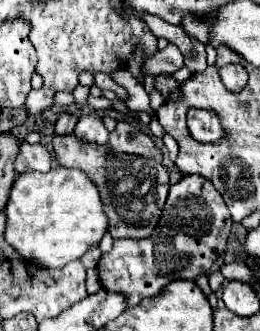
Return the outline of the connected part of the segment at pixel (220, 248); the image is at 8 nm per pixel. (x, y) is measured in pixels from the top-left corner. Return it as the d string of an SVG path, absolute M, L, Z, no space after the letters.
M187 174L171 186L161 222L149 238L121 238L113 242L109 252L101 254L97 264L101 286L109 292L125 294L127 306L137 306L143 298L159 294L171 280L195 280L197 276L207 274L213 262L225 252L231 224L229 210L213 184L203 176Z

